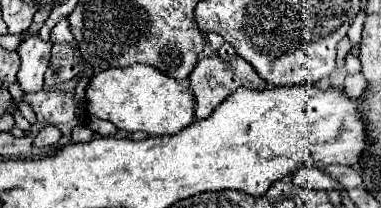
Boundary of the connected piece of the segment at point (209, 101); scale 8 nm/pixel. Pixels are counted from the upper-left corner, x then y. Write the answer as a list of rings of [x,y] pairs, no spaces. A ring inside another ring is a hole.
[[[211,56],[211,58],[201,58],[195,66],[195,70],[189,74],[189,80],[191,80],[191,90],[195,94],[195,118],[197,120],[203,120],[207,116],[213,114],[213,110],[223,102],[227,100],[237,88],[245,86],[245,88],[251,88],[251,90],[263,90],[265,88],[265,82],[263,78],[259,78],[253,70],[251,64],[247,64],[243,58],[235,56],[231,60],[221,60],[219,56]]]

